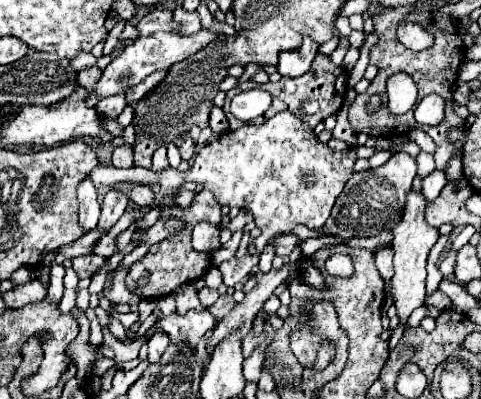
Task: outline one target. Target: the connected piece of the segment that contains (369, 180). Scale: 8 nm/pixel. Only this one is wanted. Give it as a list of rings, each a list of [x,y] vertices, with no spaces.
[[[394,154],[384,166],[356,172],[348,184],[344,186],[342,194],[338,196],[332,214],[326,226],[315,232],[307,226],[299,224],[290,232],[300,238],[318,238],[318,236],[338,236],[338,238],[362,238],[362,236],[376,236],[382,230],[392,230],[396,222],[400,222],[400,214],[404,212],[404,202],[408,190],[412,190],[412,180],[416,176],[416,160],[408,154]]]

